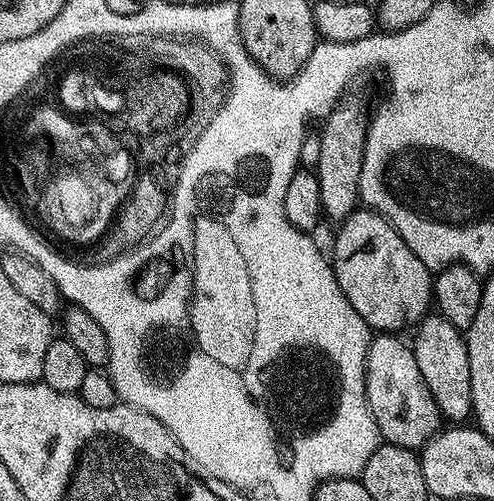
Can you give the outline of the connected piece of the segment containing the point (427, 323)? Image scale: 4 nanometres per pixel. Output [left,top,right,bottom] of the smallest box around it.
[411,315,473,423]

